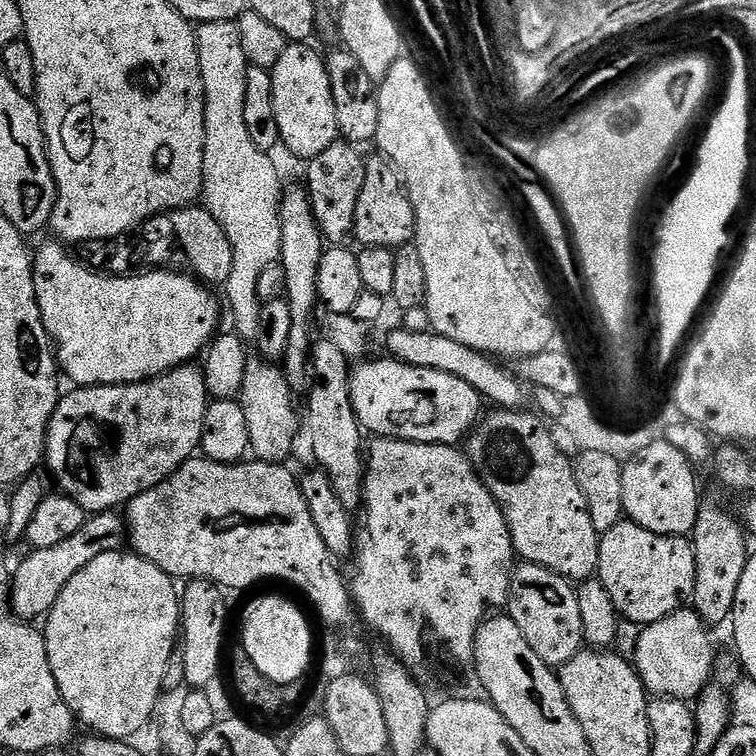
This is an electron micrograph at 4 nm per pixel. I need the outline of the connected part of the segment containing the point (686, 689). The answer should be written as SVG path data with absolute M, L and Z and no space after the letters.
M685 606L658 622L643 625L641 632L636 640L634 667L647 691L653 697L669 696L689 702L700 697L713 679L712 667L716 664L716 648L703 618Z

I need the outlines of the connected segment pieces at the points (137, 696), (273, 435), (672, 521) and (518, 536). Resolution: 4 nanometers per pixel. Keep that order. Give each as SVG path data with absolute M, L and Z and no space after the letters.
M121 550L107 552L94 558L78 574L74 574L74 578L70 578L66 590L62 590L62 594L58 594L58 602L54 602L51 612L46 617L48 625L43 625L42 628L46 650L50 658L50 670L54 670L54 682L58 682L58 690L62 694L66 706L70 706L73 717L79 723L81 720L88 727L88 730L91 730L95 735L107 736L110 740L127 741L128 736L141 729L151 718L151 712L162 693L163 675L166 672L167 662L170 659L171 651L178 643L178 633L180 632L181 597L178 595L178 588L176 592L175 586L177 587L173 577L158 570L158 566L154 566L148 560L142 559L141 556L135 555L131 551Z
M263 358L249 359L242 377L242 390L239 394L240 405L246 414L246 426L250 430L250 452L257 460L268 464L284 464L292 452L296 431L301 431L302 416L296 413L294 389L284 377L283 367Z
M662 439L625 463L623 470L622 502L625 517L631 523L663 536L687 537L691 534L702 507L702 499L700 488L696 485L697 469L685 452Z
M500 408L492 410L489 416L487 413L467 437L466 455L500 504L512 535L512 544L516 547L516 555L521 561L542 566L569 582L593 579L600 566L601 533L594 530L586 498L576 481L573 461L564 457L554 446L549 425L539 415L529 412Z

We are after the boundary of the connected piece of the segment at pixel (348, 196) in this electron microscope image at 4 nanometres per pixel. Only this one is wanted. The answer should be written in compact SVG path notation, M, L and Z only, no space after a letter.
M337 138L322 154L313 156L307 161L308 197L312 203L312 213L320 227L320 234L332 246L344 246L353 239L356 231L356 211L358 194L362 194L362 181L366 178L365 157L360 156L361 149Z

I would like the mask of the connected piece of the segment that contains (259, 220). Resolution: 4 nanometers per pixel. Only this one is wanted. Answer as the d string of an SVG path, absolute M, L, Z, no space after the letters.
M219 20L209 24L200 24L196 28L196 45L204 83L204 109L206 110L206 142L204 143L204 190L203 207L226 230L230 238L230 250L234 250L234 262L230 266L230 278L222 286L222 296L226 308L232 311L232 320L236 323L235 335L245 342L255 341L258 334L259 312L262 305L260 279L273 267L279 265L282 254L282 218L280 217L280 197L282 183L280 172L269 153L258 150L246 131L246 74L250 67L246 54L242 51L242 37L238 26L230 20Z

